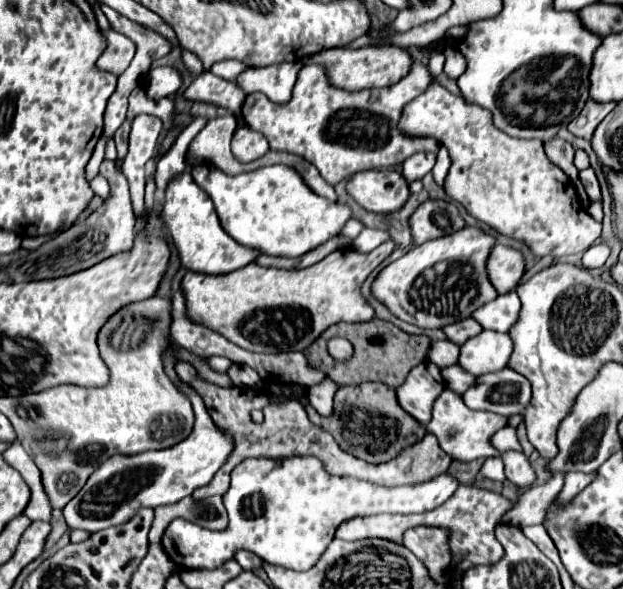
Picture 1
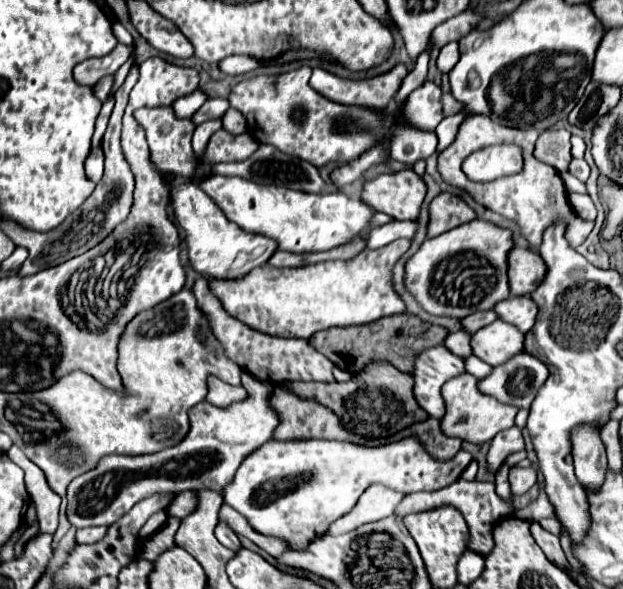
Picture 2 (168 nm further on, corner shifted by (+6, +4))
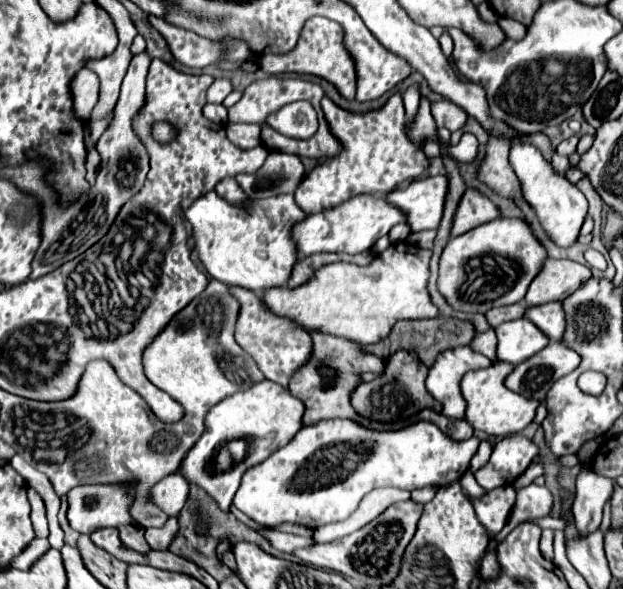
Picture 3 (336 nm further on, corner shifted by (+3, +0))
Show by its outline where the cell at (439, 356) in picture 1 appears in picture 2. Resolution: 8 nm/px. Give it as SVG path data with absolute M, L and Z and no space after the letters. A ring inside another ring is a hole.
M457 331L457 333L449 333L445 339L445 345L461 357L469 357L471 355L471 333L469 331Z

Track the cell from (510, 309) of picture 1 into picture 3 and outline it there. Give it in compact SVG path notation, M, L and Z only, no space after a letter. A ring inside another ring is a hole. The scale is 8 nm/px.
M558 301L528 307L524 317L532 321L550 341L558 341L564 331L564 311Z

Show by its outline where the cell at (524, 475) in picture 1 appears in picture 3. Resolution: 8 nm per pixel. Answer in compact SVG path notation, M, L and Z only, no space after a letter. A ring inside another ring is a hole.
M530 483L516 493L516 505L512 509L512 517L508 519L506 527L502 529L504 537L522 521L528 517L544 517L550 513L552 507L552 495L548 493L546 487L540 487L536 483Z

